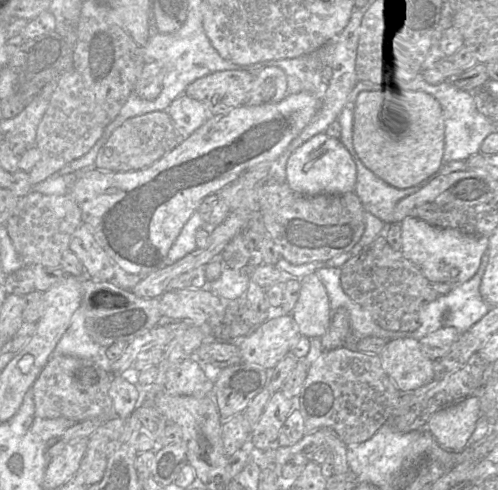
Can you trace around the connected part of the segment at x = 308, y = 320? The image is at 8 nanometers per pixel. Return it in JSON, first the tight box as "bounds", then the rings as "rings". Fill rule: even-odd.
{"bounds":[290,272,331,338],"rings":[[[315,272],[300,278],[298,300],[290,315],[302,337],[321,338],[328,330],[331,307],[327,291]]]}

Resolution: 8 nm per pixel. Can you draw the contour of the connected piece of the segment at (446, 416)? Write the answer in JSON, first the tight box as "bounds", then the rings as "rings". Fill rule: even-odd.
{"bounds":[426,395,481,452],"rings":[[[471,395],[434,413],[426,430],[443,448],[461,452],[468,446],[481,415],[481,400]]]}

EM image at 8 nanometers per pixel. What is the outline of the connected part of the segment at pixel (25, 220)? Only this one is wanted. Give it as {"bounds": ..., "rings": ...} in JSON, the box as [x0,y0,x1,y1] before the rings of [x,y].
{"bounds":[5,191,83,267],"rings":[[[30,191],[19,198],[11,215],[5,222],[8,234],[26,264],[60,267],[62,254],[69,249],[73,232],[83,223],[82,212],[70,195],[44,195]]]}

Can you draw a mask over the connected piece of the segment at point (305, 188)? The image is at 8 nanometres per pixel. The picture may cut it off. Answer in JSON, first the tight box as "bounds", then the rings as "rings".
{"bounds":[286,133,357,194],"rings":[[[324,133],[314,135],[290,155],[286,164],[286,183],[297,194],[343,194],[354,192],[357,170],[354,153],[349,153],[339,138]]]}

